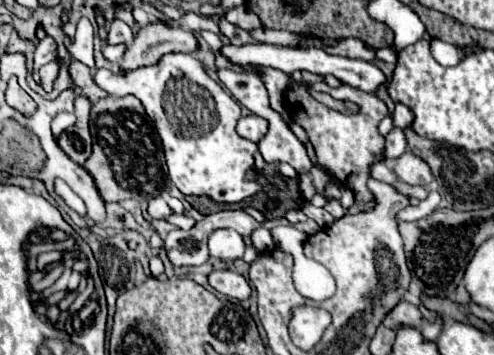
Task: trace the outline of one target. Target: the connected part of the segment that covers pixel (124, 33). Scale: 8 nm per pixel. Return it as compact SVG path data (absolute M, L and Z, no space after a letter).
M114 20L110 24L108 38L106 38L108 44L124 44L124 46L130 46L132 40L134 40L134 34L132 34L132 30L130 30L128 24L124 24L122 20Z

